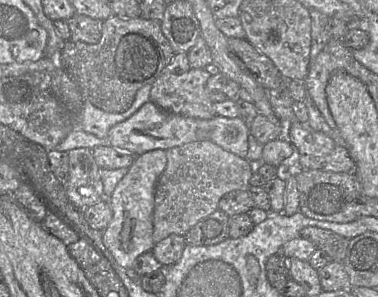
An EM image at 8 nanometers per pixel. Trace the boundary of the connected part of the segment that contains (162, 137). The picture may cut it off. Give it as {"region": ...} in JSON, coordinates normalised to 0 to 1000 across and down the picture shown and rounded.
{"region":[[[392,340],[347,394],[291,431],[283,465],[291,492],[341,505],[354,522],[413,502],[444,505],[513,475],[558,475],[598,508],[651,532],[659,444],[661,434],[638,394],[598,397],[579,387],[558,401],[492,394],[442,377],[402,340]]]}

